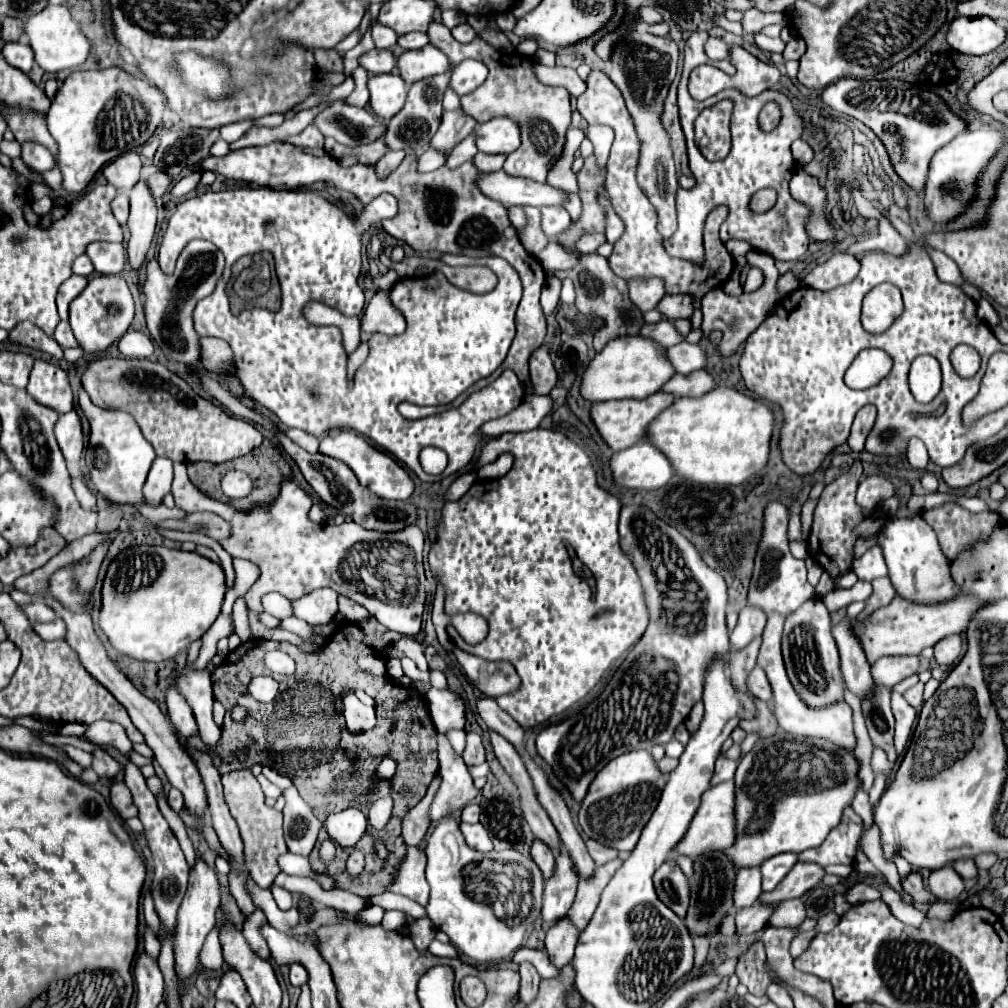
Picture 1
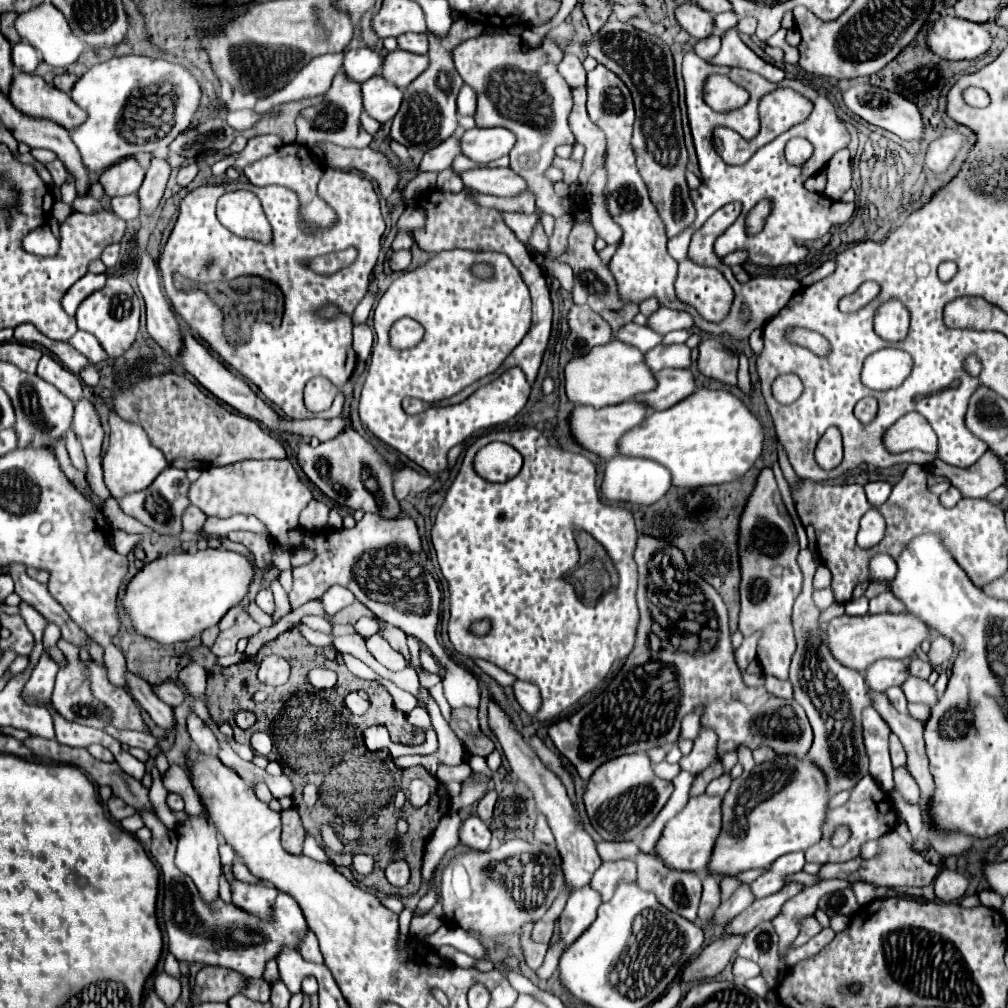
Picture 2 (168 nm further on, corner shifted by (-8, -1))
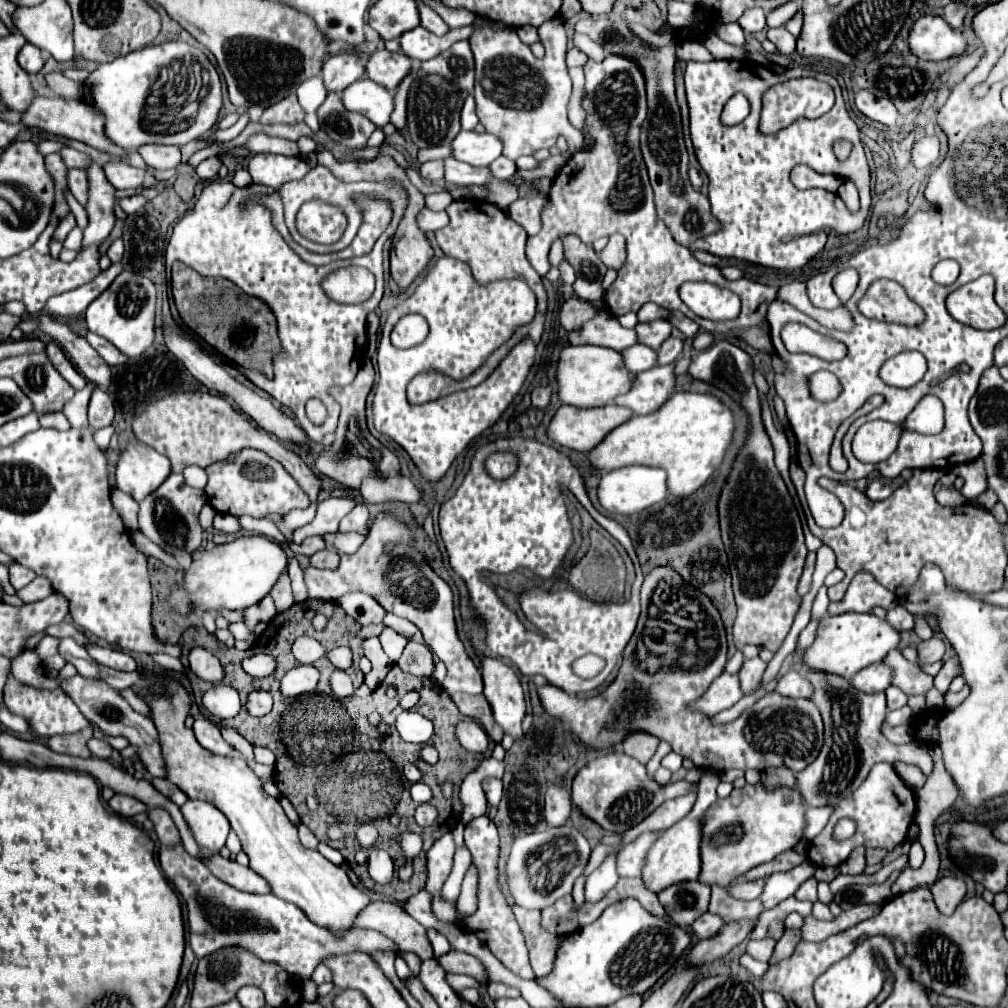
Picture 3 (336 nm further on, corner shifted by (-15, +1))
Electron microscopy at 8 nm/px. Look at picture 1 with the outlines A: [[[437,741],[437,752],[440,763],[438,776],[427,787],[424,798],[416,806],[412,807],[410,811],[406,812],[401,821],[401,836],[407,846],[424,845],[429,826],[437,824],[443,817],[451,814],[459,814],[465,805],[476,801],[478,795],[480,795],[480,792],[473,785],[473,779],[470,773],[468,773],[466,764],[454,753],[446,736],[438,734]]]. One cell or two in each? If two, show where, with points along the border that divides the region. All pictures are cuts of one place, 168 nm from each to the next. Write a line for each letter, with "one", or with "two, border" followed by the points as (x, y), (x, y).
A: two, border (438, 774), (440, 783), (427, 810), (426, 819), (429, 825)

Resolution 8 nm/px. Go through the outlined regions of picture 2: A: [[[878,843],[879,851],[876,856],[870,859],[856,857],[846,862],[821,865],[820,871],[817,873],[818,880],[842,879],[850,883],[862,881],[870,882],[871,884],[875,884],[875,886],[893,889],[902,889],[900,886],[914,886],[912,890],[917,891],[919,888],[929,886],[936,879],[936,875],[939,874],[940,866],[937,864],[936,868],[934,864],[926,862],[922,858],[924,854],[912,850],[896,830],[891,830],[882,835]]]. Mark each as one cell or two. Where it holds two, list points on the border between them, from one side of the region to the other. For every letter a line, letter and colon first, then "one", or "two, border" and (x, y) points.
A: one

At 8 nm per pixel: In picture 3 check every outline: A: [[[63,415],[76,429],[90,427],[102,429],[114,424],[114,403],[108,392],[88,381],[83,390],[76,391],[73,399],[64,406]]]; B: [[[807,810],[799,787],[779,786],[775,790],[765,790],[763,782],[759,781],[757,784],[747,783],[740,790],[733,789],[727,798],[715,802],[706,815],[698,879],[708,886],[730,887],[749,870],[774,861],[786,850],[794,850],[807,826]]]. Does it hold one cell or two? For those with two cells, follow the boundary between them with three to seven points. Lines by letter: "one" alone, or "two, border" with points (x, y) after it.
A: two, border (95, 387), (90, 393), (87, 404), (88, 426)
B: one

